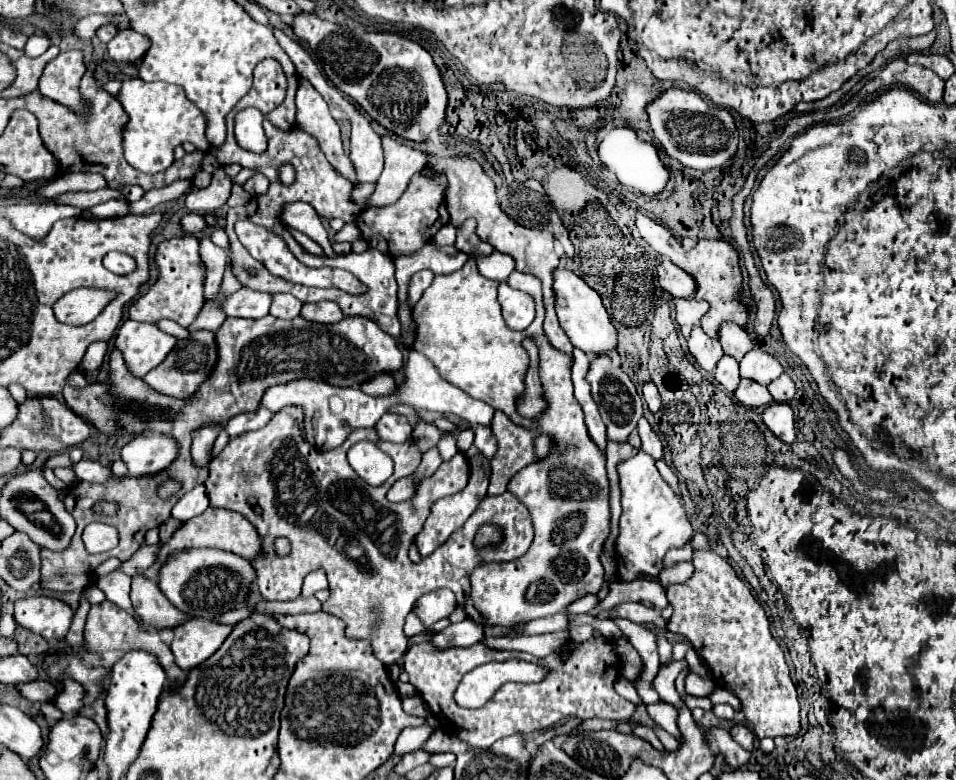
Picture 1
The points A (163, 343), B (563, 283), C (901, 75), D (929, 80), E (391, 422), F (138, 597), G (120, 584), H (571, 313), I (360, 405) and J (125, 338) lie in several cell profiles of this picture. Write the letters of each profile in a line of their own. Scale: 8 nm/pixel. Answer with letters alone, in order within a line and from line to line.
A J
B H
C D
E
F
G
I

